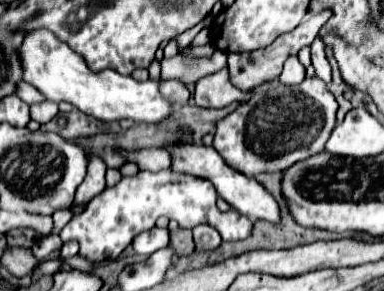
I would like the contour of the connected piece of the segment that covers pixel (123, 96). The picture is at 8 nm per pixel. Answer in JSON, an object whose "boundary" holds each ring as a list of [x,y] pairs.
{"boundary":[[[32,31],[26,35],[24,45],[20,47],[20,59],[24,67],[24,81],[34,85],[48,101],[68,101],[100,121],[132,119],[136,123],[160,123],[174,111],[174,103],[160,95],[160,79],[136,81],[134,77],[120,75],[112,69],[92,73],[84,59],[66,43],[58,41],[50,31]]]}

